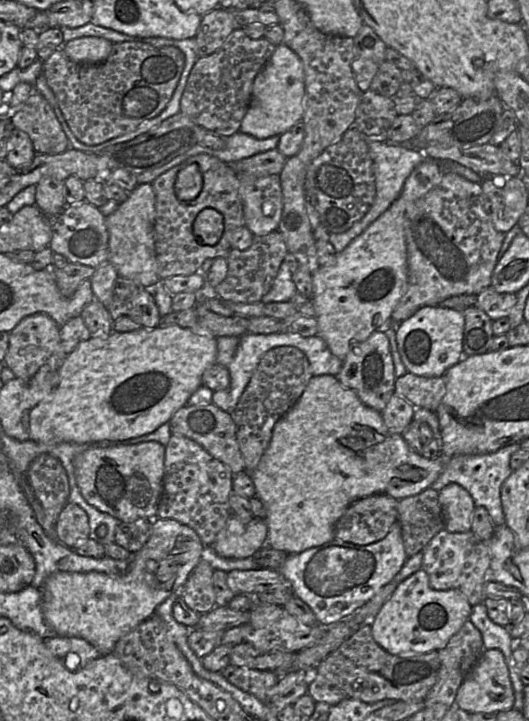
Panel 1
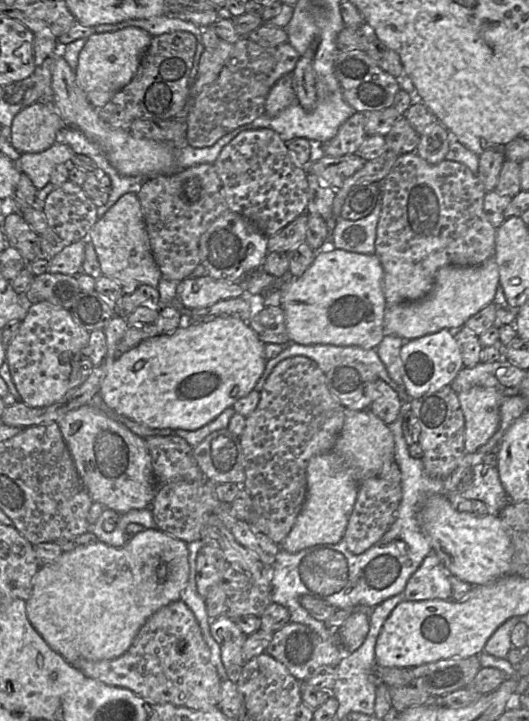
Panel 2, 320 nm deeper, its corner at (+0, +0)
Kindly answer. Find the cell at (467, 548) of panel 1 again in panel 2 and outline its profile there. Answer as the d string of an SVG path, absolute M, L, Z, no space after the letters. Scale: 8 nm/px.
M431 552L407 581L403 590L404 600L450 599L449 575L439 557Z

